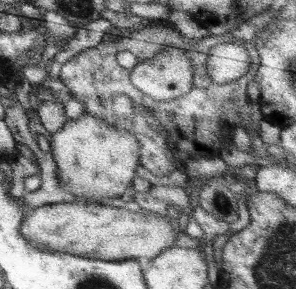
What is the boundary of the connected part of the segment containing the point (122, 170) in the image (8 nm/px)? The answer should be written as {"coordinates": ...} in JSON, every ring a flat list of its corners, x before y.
{"coordinates":[[84,112,74,121,67,119,64,127,51,135,51,156,58,168,58,181,77,198,76,202,100,203,93,200,121,197,136,176,136,167,140,165,140,143,134,132,108,125]]}

